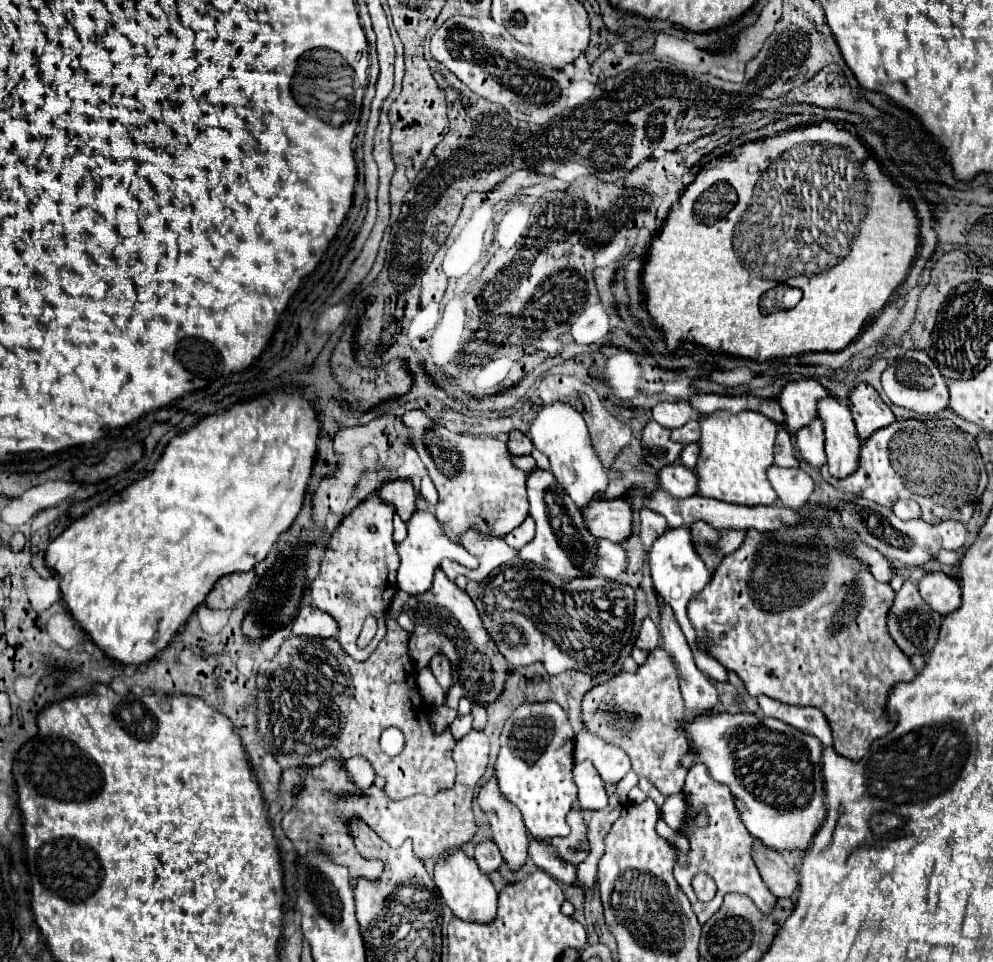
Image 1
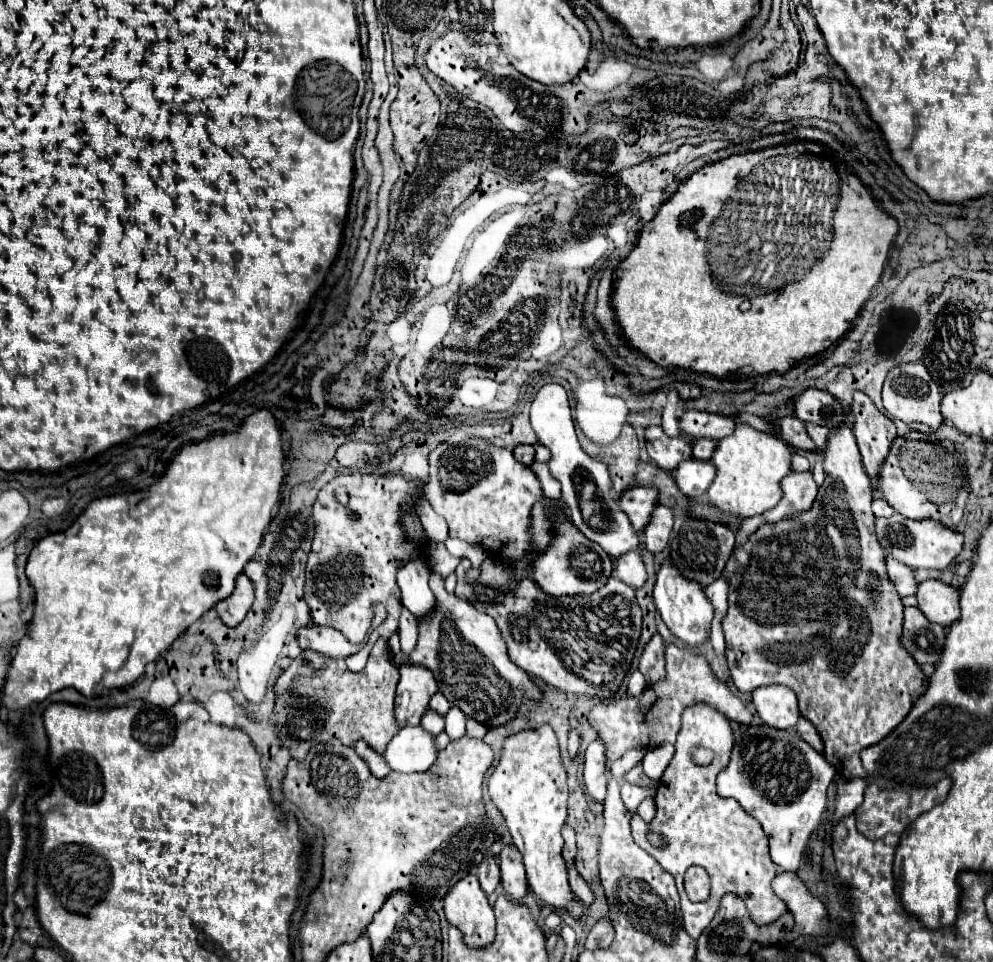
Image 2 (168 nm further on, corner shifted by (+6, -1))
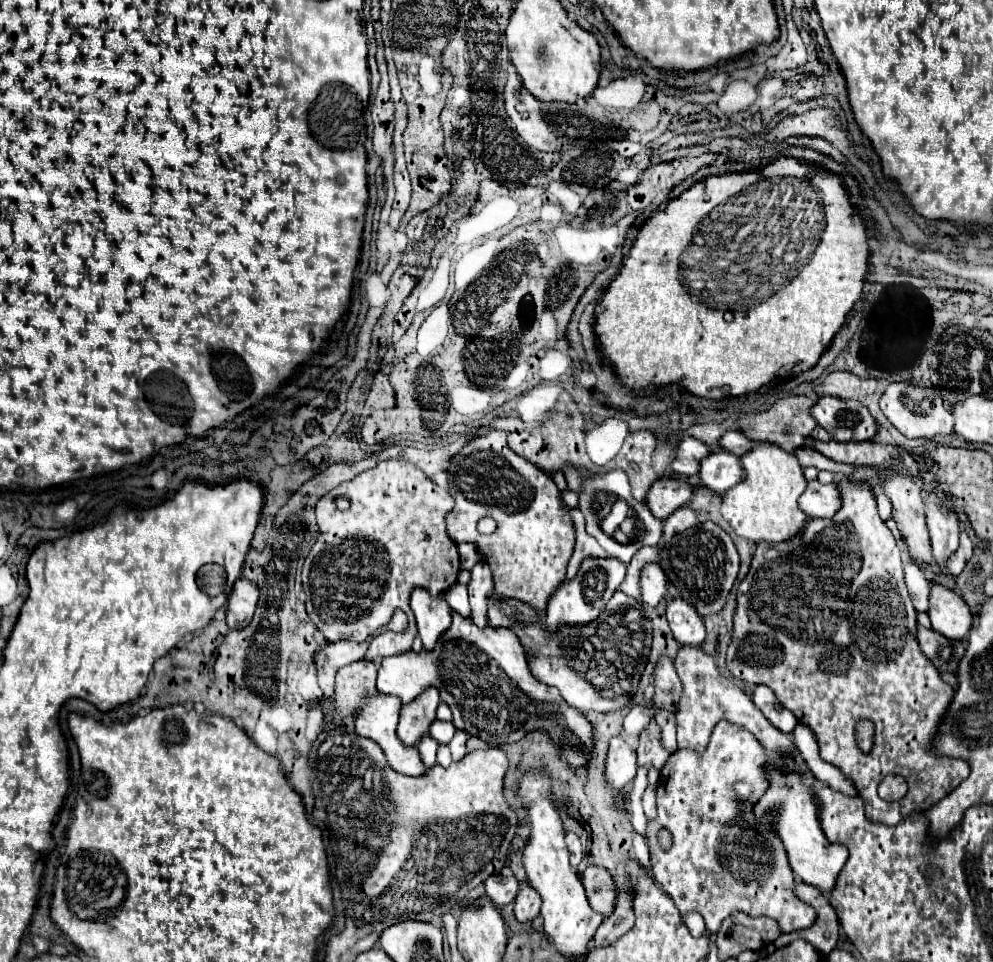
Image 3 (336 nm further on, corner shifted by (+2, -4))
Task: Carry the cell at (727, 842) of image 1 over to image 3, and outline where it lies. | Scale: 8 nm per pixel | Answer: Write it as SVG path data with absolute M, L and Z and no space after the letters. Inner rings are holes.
M721 720L721 722L713 728L711 738L709 738L709 744L707 744L707 748L705 748L703 754L693 752L693 750L677 750L677 752L673 752L673 754L669 756L669 760L665 762L665 766L663 766L663 770L661 770L661 780L659 780L659 790L657 790L657 818L647 820L647 844L649 844L649 852L651 852L651 866L653 866L653 870L655 870L657 882L659 882L659 884L665 888L665 892L673 898L673 902L677 904L681 916L685 916L685 914L689 914L689 912L701 914L703 920L705 920L705 924L707 924L707 930L709 930L711 934L715 934L715 932L719 930L719 924L721 924L731 912L735 912L735 910L743 910L743 912L747 912L749 916L769 916L769 918L773 918L773 920L779 922L779 926L781 926L783 932L795 932L795 930L809 928L809 926L815 922L815 918L817 918L815 910L811 910L809 904L803 904L801 900L797 900L797 898L793 896L795 878L793 878L793 872L791 872L791 868L789 868L789 862L787 862L787 856L785 856L785 850L783 850L781 842L775 838L775 834L773 834L767 826L757 824L755 818L753 818L753 814L751 814L751 804L753 804L755 800L759 800L759 798L763 796L765 788L769 786L769 780L767 780L765 772L761 770L763 766L765 766L763 746L761 746L745 728L741 728L741 726L737 726L737 724L731 724L731 722L727 722L727 720ZM659 828L667 828L667 830L671 830L671 834L673 834L673 848L667 850L667 852L661 850L659 844L657 844L657 840L655 840L655 834L657 834Z

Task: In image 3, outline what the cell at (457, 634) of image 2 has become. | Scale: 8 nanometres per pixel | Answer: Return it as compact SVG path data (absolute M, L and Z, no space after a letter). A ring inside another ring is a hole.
M453 612L453 622L449 630L443 632L433 650L421 650L421 652L409 650L397 656L383 658L377 678L379 692L397 696L403 704L407 704L411 702L411 698L419 696L419 692L423 692L427 686L435 686L441 694L441 700L451 706L455 728L479 736L491 746L517 742L531 730L547 730L547 734L561 748L561 758L571 766L583 766L587 762L589 752L593 750L593 728L587 722L587 718L583 718L567 702L563 702L559 690L533 678L519 638L507 628L493 628L493 626L477 628L471 622L471 618Z

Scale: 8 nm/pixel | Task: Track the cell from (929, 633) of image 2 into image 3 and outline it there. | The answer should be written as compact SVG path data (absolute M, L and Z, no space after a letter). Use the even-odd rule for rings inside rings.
M917 624L917 640L921 652L933 662L939 672L955 672L965 652L963 640L947 640L943 634Z

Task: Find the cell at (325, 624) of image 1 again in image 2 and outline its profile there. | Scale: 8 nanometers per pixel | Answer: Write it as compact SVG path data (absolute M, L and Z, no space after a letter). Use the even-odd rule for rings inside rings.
M303 627L299 633L299 647L303 651L317 651L321 655L327 655L329 659L345 659L353 653L357 653L361 647L349 643L343 633L331 627Z

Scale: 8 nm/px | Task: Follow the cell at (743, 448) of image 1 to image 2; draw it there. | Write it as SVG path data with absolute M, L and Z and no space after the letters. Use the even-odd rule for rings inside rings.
M737 425L731 437L719 441L711 463L717 467L717 477L707 489L709 501L723 513L745 519L763 515L781 501L781 479L791 473L791 449L781 439L761 433L751 425Z

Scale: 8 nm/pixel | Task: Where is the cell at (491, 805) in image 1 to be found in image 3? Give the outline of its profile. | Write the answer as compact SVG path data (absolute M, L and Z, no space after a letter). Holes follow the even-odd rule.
M521 882L519 894L517 894L515 902L513 902L515 918L519 922L531 922L539 914L539 908L541 908L539 892L529 882Z

